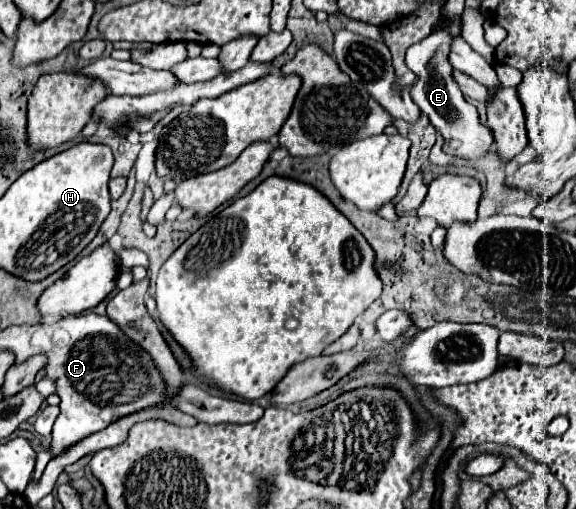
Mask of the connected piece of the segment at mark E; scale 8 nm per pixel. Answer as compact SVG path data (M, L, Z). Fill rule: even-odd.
M442 19L438 23L438 27L426 39L418 41L416 45L412 45L406 51L406 65L416 75L416 83L410 89L412 101L430 119L430 123L436 127L436 131L442 133L444 151L474 161L474 159L484 157L494 141L490 137L490 129L486 129L480 123L476 107L470 105L462 97L462 91L452 77L454 67L448 63L448 55L450 55L450 47L452 47L454 37L458 37L460 33L462 33L462 19L454 19L454 21ZM444 43L450 43L450 45L444 45Z

